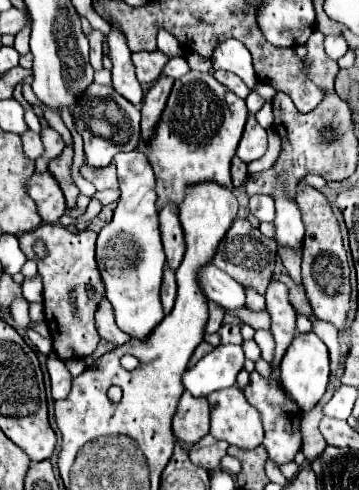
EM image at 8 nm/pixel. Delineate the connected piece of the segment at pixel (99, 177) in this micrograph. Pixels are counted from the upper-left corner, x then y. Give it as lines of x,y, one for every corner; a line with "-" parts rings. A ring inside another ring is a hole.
83,164
79,168
79,174
89,180
97,190
105,190
105,188
117,188
117,174
115,174
115,164
109,164
105,168
93,168
89,164

